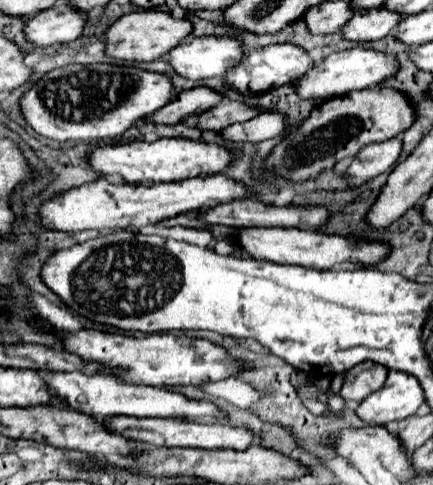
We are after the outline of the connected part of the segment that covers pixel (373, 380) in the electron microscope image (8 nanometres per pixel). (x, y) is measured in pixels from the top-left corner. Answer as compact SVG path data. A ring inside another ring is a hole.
M372 362L358 364L348 370L340 396L346 402L360 404L360 402L364 402L366 396L378 392L384 386L386 376L388 376L388 370L380 364L372 364Z

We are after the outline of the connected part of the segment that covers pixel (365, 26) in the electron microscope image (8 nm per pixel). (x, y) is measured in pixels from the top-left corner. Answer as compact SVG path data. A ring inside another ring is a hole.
M384 6L364 8L364 10L358 10L352 16L352 20L348 20L342 34L348 40L372 42L372 40L380 40L380 38L388 36L390 30L394 30L400 24L400 20L404 20L404 14L390 12Z

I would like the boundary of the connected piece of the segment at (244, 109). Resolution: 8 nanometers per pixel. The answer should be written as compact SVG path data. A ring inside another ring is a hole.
M226 100L222 104L218 104L216 108L202 112L198 116L196 126L200 130L216 130L216 132L220 132L220 130L228 128L230 124L250 120L260 112L264 112L264 110L258 108L258 106L248 106L246 102L238 102L238 100Z

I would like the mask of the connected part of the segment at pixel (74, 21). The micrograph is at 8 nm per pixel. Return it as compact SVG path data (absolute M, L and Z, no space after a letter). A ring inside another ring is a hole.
M60 2L38 16L30 18L24 32L30 42L36 46L50 46L50 44L68 44L82 36L88 18L76 12L76 6L68 2Z

